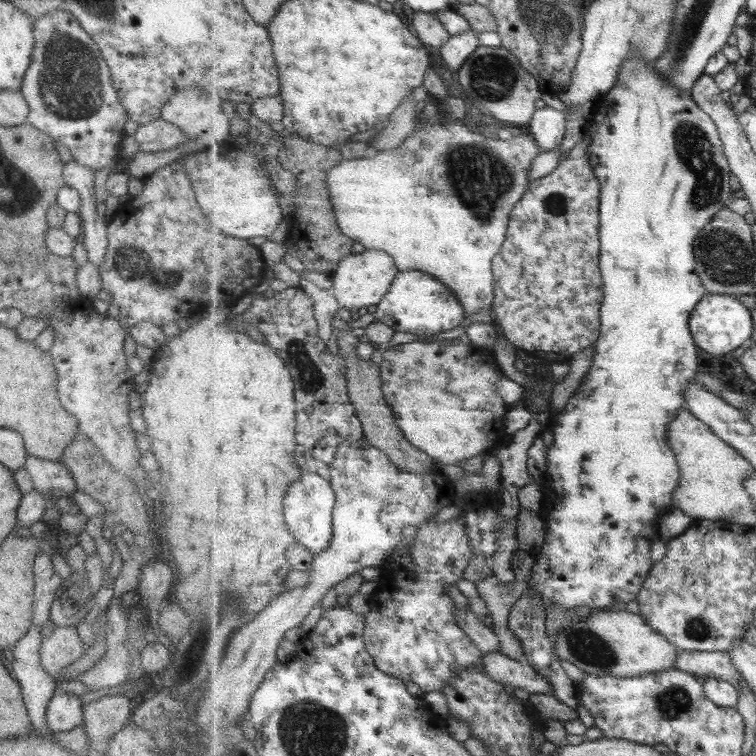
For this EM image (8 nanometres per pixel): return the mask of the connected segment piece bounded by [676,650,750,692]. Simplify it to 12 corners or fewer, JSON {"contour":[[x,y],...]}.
{"contour":[[677,651],[676,668],[748,686],[727,651]]}

